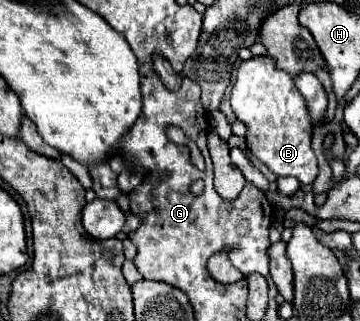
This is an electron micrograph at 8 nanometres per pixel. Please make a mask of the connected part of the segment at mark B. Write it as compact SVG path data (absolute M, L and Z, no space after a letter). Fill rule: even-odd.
M253 56L241 62L231 90L231 108L247 126L247 148L277 176L295 176L301 184L317 178L317 158L311 150L313 122L293 78L277 70L271 56Z

